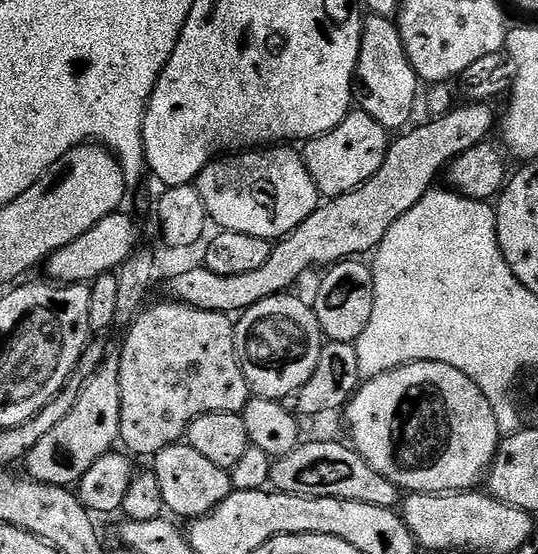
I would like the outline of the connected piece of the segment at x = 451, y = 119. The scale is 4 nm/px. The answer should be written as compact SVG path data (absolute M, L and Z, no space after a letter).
M465 103L463 107L429 124L417 123L397 135L400 137L397 140L395 137L388 145L388 153L378 174L370 177L362 187L321 203L314 214L306 218L306 222L299 224L273 247L270 258L266 258L258 270L223 276L203 266L188 268L169 278L168 292L172 295L169 297L175 303L189 304L198 310L239 314L266 298L287 293L291 289L288 287L298 283L300 276L306 275L311 268L323 269L342 260L363 257L363 252L371 253L379 248L390 226L394 226L402 214L418 206L426 193L433 191L435 184L432 183L439 172L441 175L451 161L458 159L466 150L485 143L491 132L493 135L498 124L498 112L492 109L495 107L491 103Z

